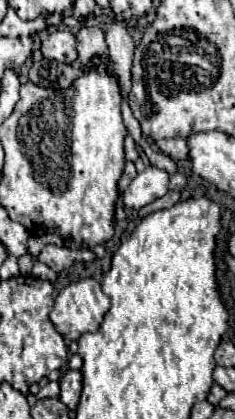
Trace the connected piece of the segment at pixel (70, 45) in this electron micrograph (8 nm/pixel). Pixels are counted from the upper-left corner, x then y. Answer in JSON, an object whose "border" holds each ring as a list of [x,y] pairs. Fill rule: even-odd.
{"border":[[[53,29],[49,31],[49,37],[41,43],[43,55],[47,59],[75,63],[77,61],[77,49],[75,49],[75,35],[69,29]]]}

